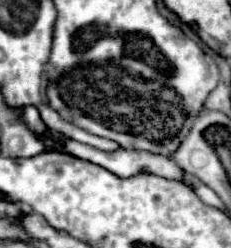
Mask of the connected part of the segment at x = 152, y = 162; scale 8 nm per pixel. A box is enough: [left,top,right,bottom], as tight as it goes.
[46,128,186,184]

